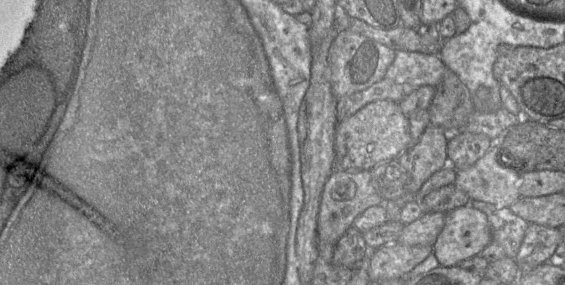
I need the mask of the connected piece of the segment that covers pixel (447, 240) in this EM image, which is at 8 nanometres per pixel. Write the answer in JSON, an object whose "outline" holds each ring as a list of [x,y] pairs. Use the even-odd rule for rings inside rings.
{"outline":[[[469,203],[446,214],[433,253],[442,267],[453,267],[479,255],[491,241],[487,216]]]}

